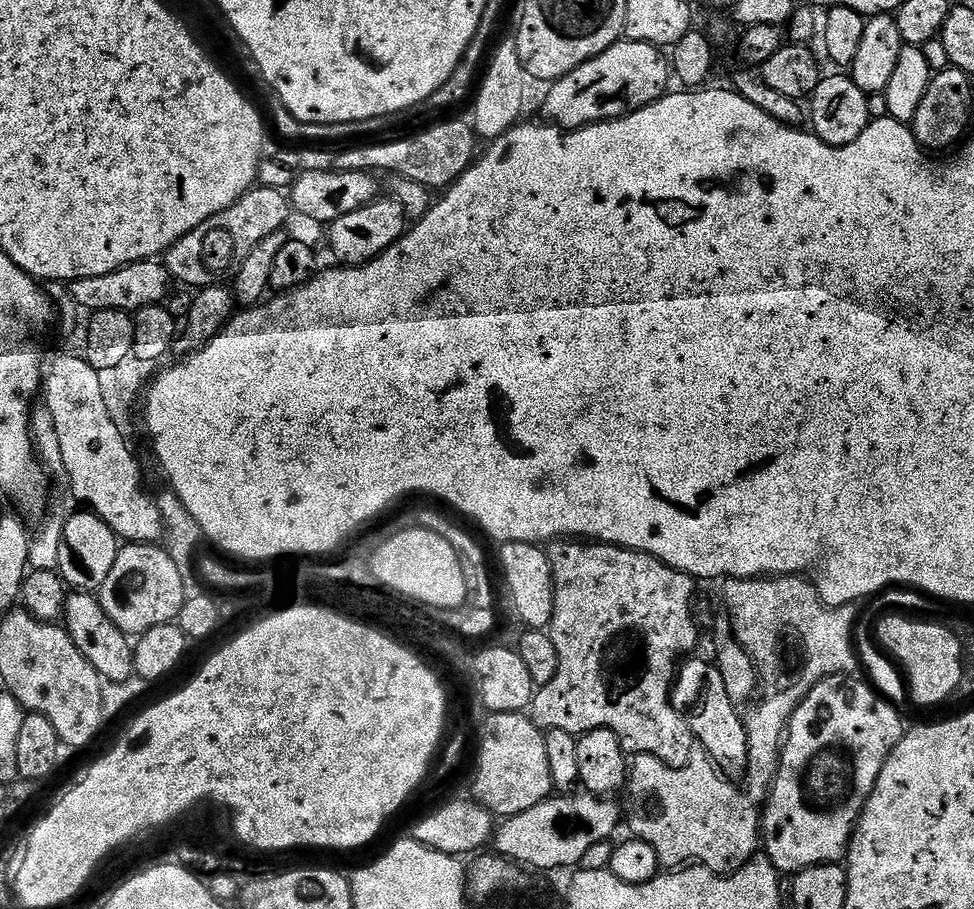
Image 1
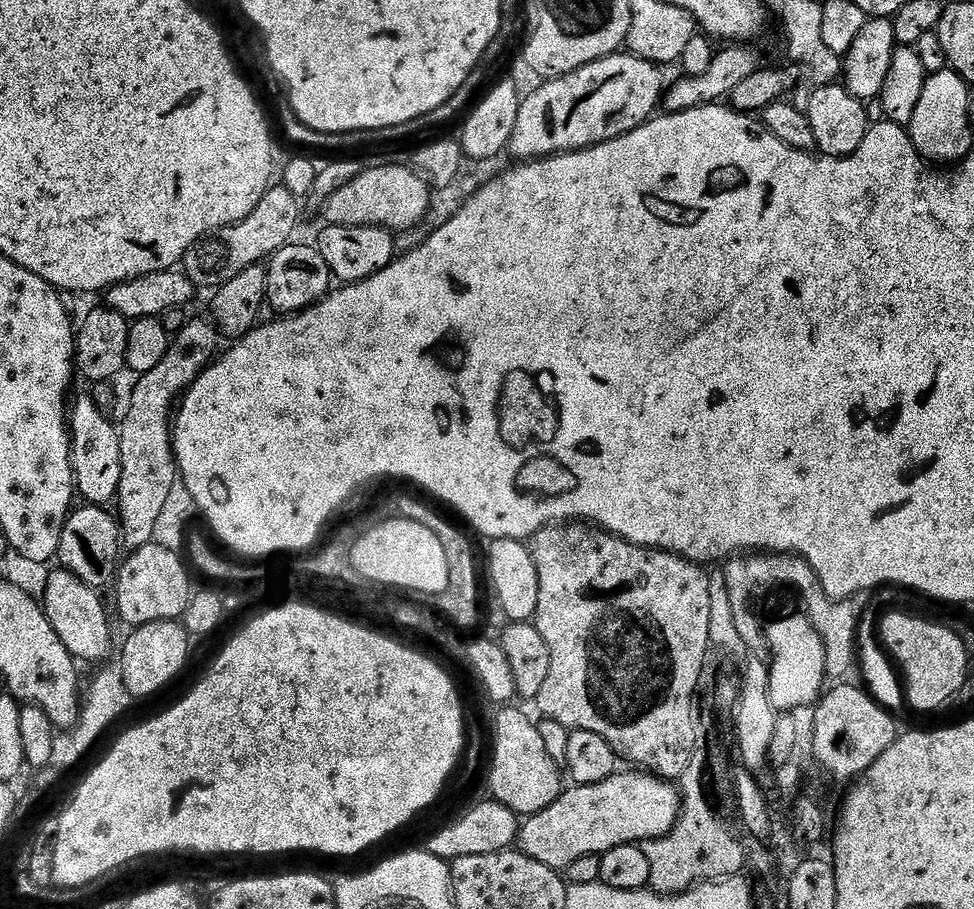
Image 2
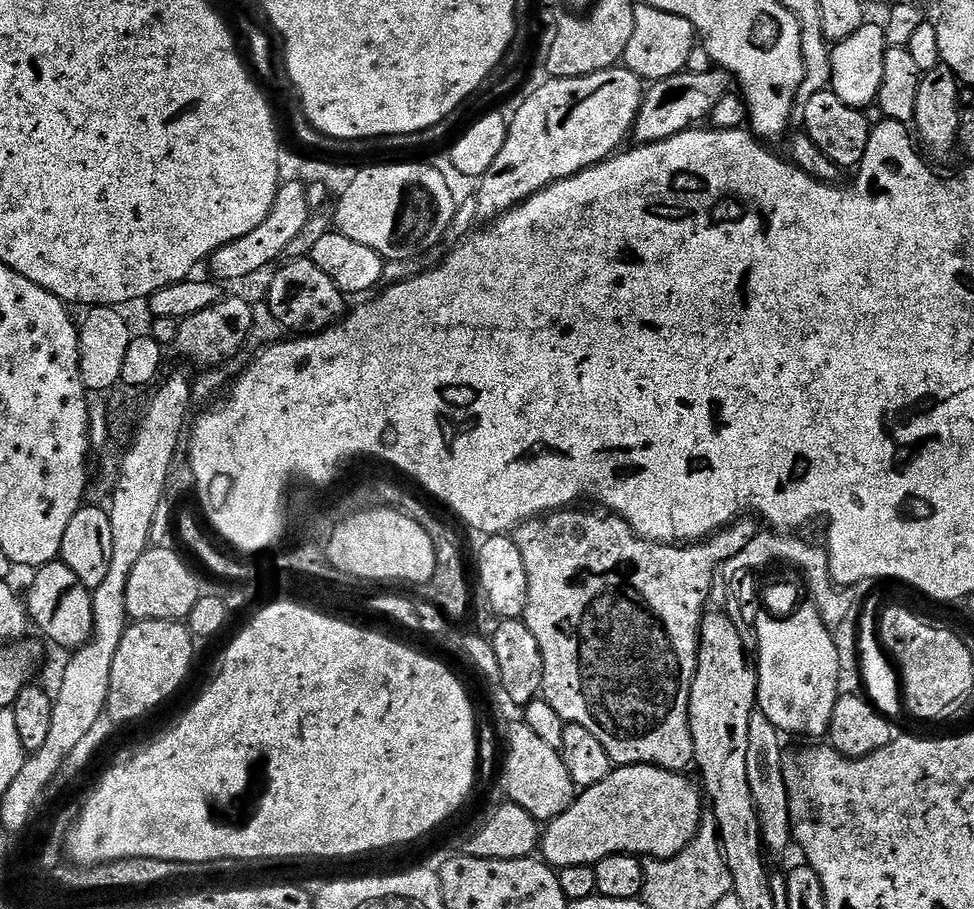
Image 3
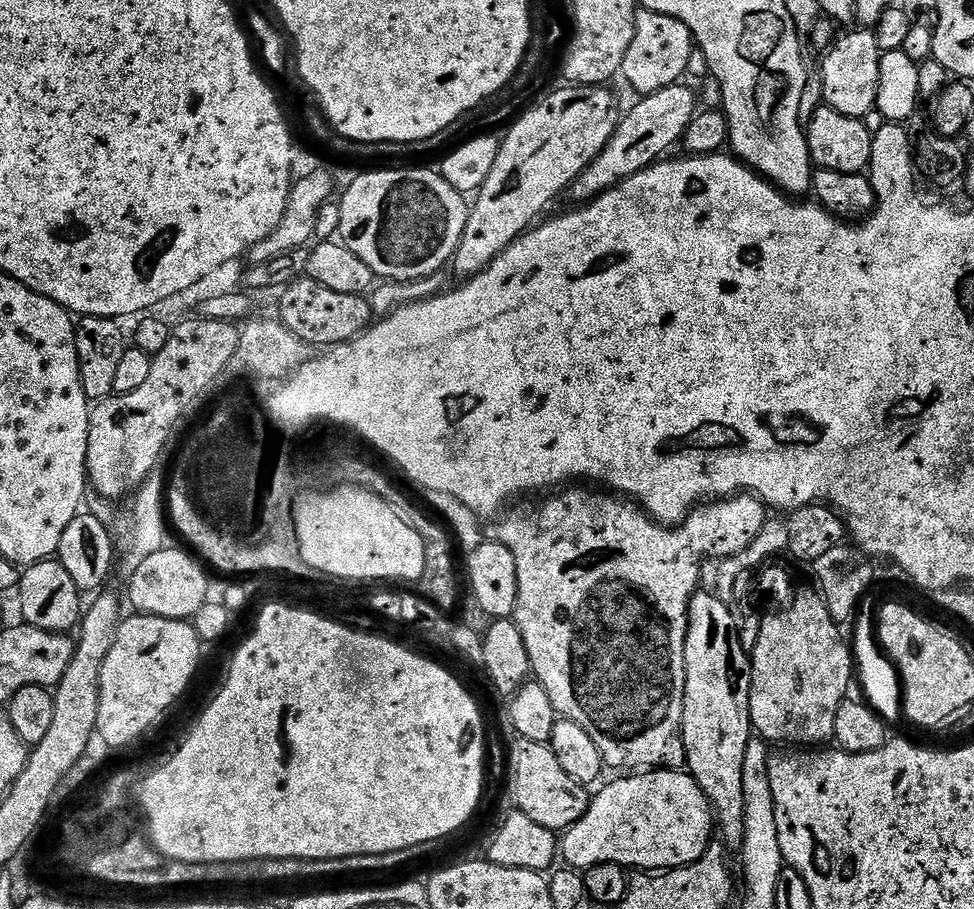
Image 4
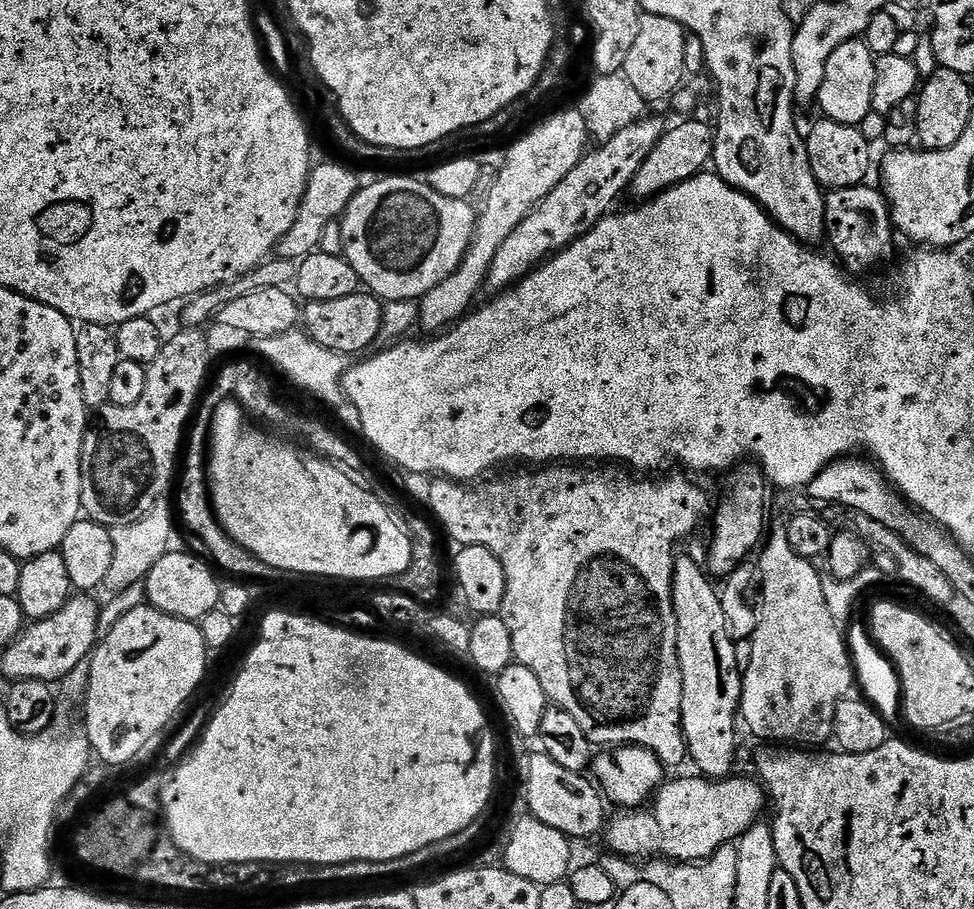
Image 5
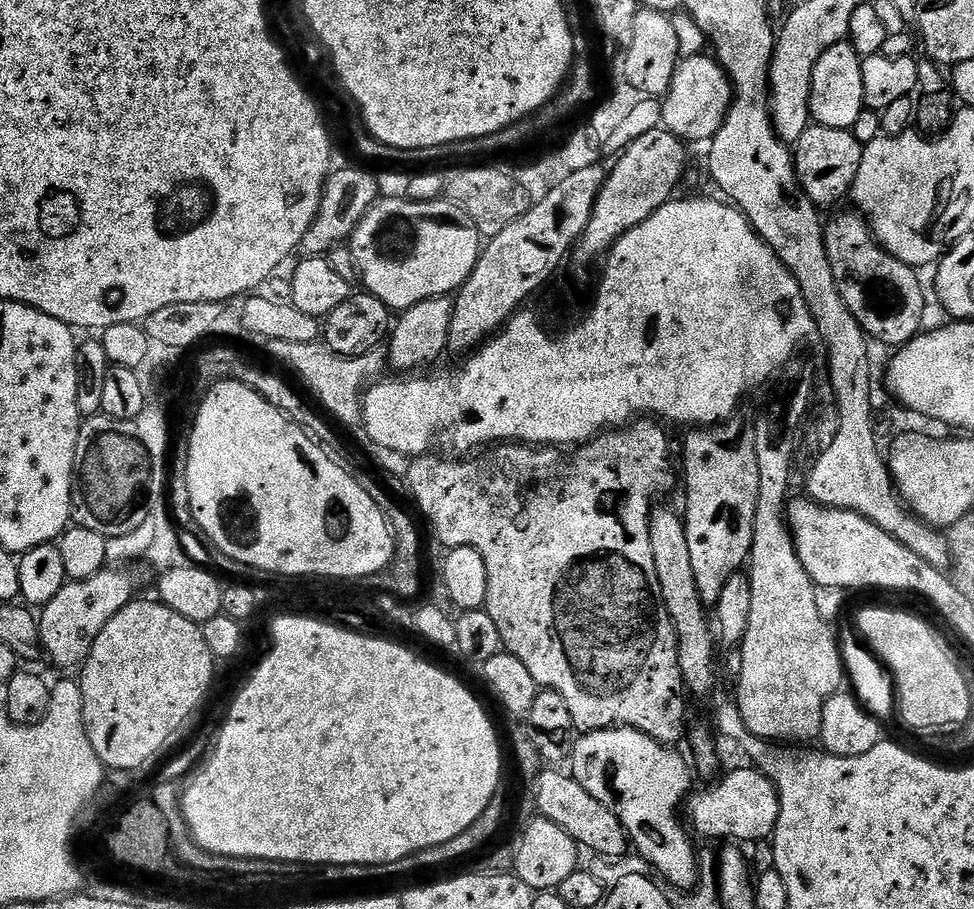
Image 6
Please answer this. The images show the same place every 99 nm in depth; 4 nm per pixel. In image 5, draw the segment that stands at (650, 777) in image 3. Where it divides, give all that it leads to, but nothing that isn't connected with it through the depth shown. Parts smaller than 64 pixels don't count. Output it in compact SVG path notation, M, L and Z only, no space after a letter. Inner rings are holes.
M700 774L691 775L684 776L681 780L669 779L661 784L654 793L654 799L647 806L635 810L617 811L617 816L613 820L611 817L606 824L609 846L624 856L660 855L664 856L660 858L667 858L672 862L703 862L718 849L739 841L740 836L746 834L746 830L753 828L763 817L760 815L764 812L766 792L755 779L743 780L736 775L731 778L705 778Z

